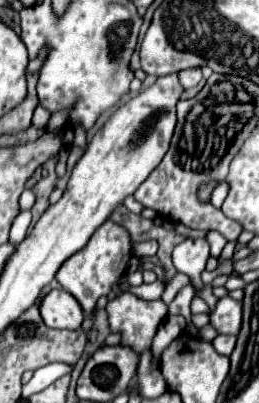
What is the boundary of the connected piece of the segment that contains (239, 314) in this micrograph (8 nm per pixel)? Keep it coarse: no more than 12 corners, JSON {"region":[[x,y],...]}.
{"region":[[231,296],[219,298],[211,310],[217,334],[237,336],[243,304]]}

